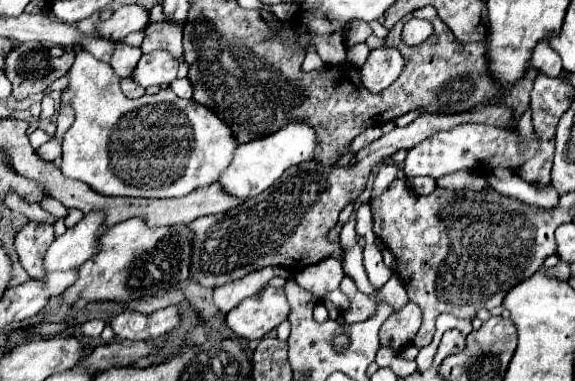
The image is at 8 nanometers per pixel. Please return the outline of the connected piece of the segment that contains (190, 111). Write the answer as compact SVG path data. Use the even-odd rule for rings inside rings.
M77 52L71 70L67 72L67 88L61 90L63 104L69 104L75 112L75 122L63 134L63 164L61 172L67 178L89 184L103 196L131 196L131 198L175 198L209 186L219 180L223 170L233 160L239 146L231 128L213 114L207 106L195 100L183 100L175 96L171 88L161 88L157 94L145 94L141 98L127 98L121 92L119 76L111 64L95 60L89 52Z

